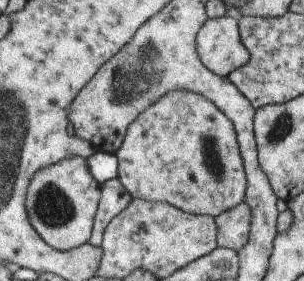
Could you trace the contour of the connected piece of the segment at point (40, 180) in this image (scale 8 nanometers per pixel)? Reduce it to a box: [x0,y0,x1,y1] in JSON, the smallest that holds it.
[25,155,101,251]

